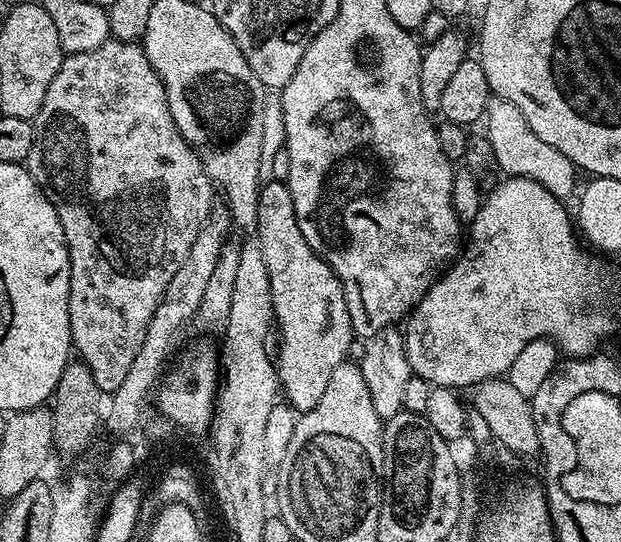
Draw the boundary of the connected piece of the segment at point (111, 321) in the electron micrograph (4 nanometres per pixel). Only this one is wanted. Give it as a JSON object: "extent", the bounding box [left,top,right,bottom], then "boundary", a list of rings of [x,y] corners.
{"extent":[26,38,214,394],"boundary":[[[109,38],[102,46],[89,52],[70,52],[65,55],[58,74],[54,74],[54,82],[50,82],[50,90],[46,90],[46,99],[42,102],[42,110],[38,110],[34,121],[34,146],[26,161],[28,173],[36,180],[36,185],[46,194],[46,198],[54,206],[58,218],[62,222],[62,230],[68,247],[70,258],[70,334],[75,355],[89,368],[95,382],[104,394],[111,394],[118,386],[122,386],[122,378],[130,371],[134,358],[138,358],[138,350],[142,350],[142,338],[146,338],[146,330],[150,326],[150,318],[154,318],[154,310],[158,310],[158,302],[170,286],[170,278],[186,262],[186,254],[190,254],[190,246],[194,246],[194,238],[198,238],[198,230],[202,230],[202,222],[210,214],[214,203],[214,185],[209,180],[198,154],[186,142],[170,114],[168,95],[154,70],[150,66],[150,58],[146,58],[143,47],[130,40]]]}

